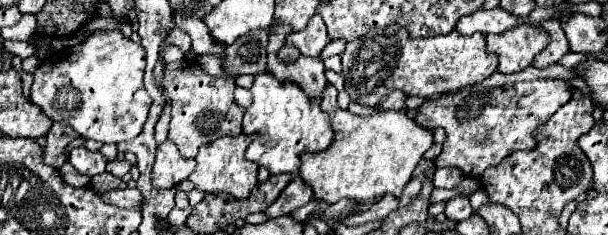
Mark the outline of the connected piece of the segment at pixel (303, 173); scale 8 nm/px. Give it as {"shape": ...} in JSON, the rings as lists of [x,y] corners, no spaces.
{"shape":[[[327,84],[321,108],[329,114],[331,128],[335,128],[335,140],[331,148],[315,154],[305,152],[299,156],[299,176],[305,184],[311,186],[313,196],[321,202],[335,204],[341,198],[349,198],[351,212],[359,212],[359,208],[365,210],[375,198],[381,198],[383,194],[399,196],[411,180],[413,170],[423,158],[425,150],[433,144],[433,134],[421,128],[415,120],[407,118],[405,110],[387,110],[369,118],[341,110],[337,106],[337,90],[333,84]]]}

